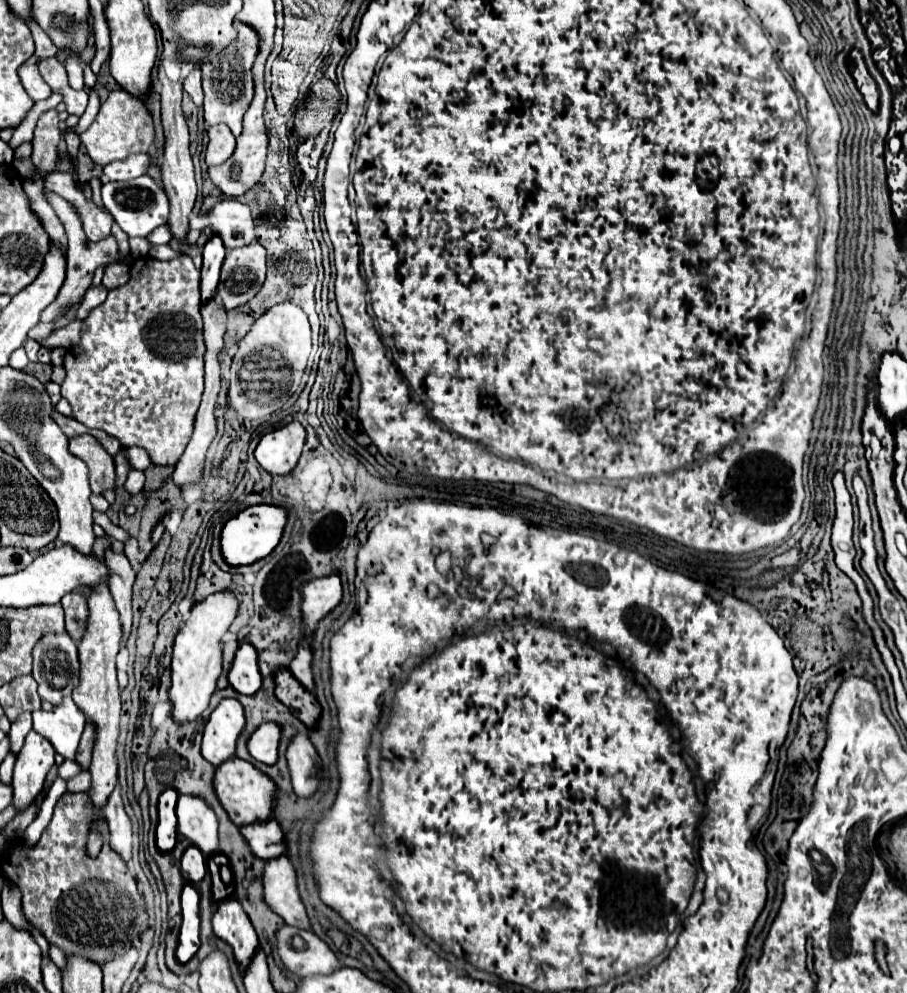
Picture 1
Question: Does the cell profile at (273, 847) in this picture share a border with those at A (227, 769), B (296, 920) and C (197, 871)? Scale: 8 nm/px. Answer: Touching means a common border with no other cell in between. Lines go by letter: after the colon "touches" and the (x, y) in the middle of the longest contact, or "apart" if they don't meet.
A: touches (257, 822)
B: touches (276, 857)
C: apart

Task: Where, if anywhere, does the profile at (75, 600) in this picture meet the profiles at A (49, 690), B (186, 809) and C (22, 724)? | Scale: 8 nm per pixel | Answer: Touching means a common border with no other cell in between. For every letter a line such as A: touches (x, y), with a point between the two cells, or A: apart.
A: touches (70, 637)
B: apart
C: apart

